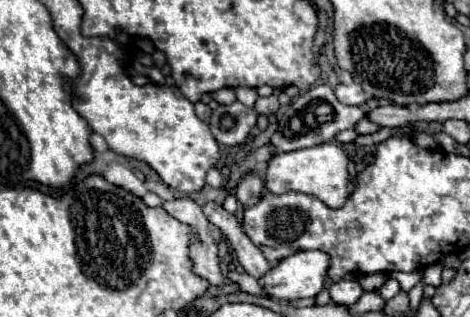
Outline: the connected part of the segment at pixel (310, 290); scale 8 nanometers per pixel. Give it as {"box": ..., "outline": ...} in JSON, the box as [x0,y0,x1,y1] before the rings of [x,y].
{"box":[259,252,331,300],"outline":[[[297,252],[273,266],[273,270],[263,276],[259,284],[265,286],[269,296],[277,300],[311,298],[325,288],[329,266],[331,258],[327,252]]]}

